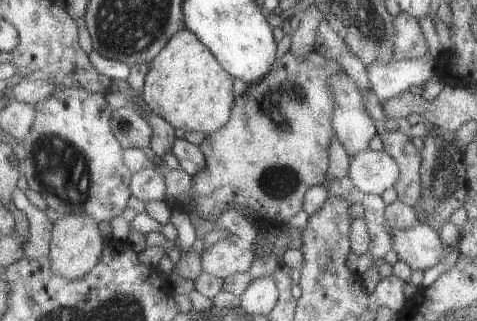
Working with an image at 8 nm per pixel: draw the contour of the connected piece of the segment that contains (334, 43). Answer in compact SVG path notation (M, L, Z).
M326 20L318 29L317 50L328 59L338 59L348 73L356 79L358 86L364 93L372 93L373 85L370 73L367 73L367 64L357 57L347 45L347 41Z

